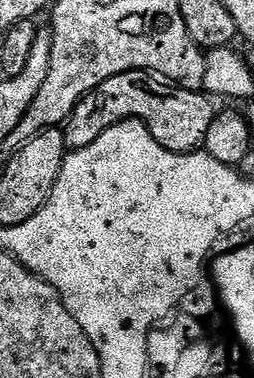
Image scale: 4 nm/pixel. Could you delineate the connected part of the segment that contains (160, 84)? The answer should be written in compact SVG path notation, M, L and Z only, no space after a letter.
M130 70L105 80L78 102L62 127L65 144L68 151L80 150L93 144L93 140L97 140L97 136L101 136L101 132L105 132L110 126L116 126L126 118L137 118L147 125L151 135L166 150L190 154L202 147L209 132L209 124L213 124L215 119L217 110L216 107L211 107L210 101L212 99L206 93L185 90L181 86L160 80L146 70Z

